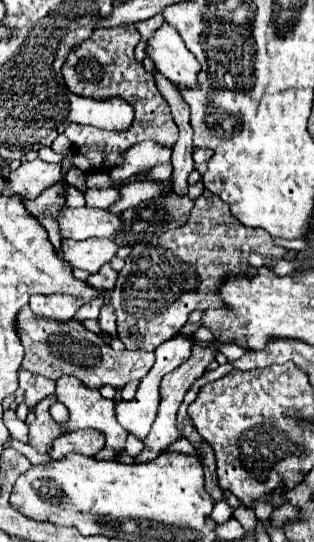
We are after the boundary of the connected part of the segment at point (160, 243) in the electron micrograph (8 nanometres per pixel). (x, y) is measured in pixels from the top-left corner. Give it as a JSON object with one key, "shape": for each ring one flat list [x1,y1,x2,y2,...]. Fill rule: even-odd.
{"shape":[[205,190,191,210,191,218,187,224,167,230,161,234,161,238,153,244,135,244,131,254,125,260,123,270,119,272,119,280,115,290,111,290,111,306,117,312,117,334,119,340,125,344,127,350,155,350,161,342,173,338,179,334,181,326,187,322,189,314,193,310,209,310,219,308,221,302,215,300,215,288,229,272,243,272,247,270,249,262,247,256,251,252,259,252,263,256,281,258,285,254,285,248,277,246,273,242,273,236,259,228,247,228,243,226,231,210,227,210,227,204,217,196]]}

